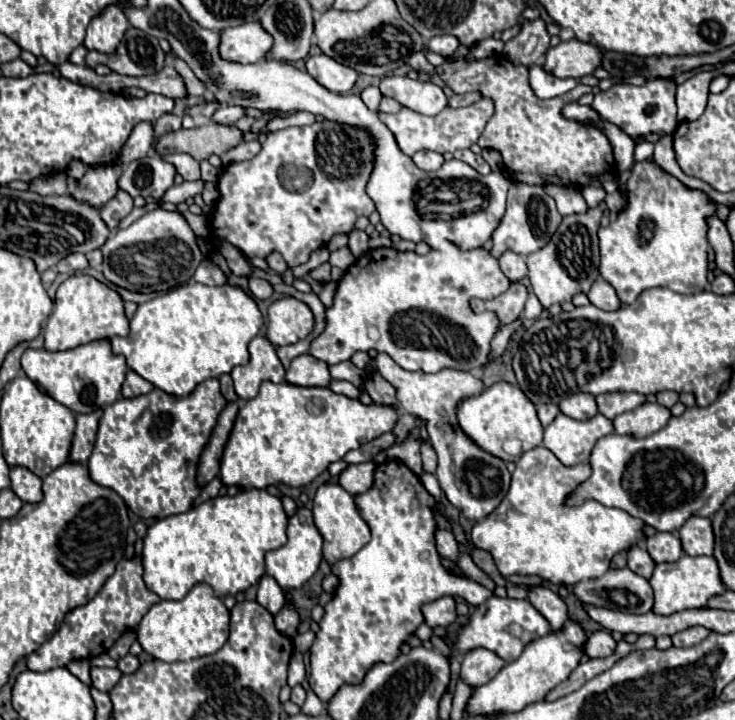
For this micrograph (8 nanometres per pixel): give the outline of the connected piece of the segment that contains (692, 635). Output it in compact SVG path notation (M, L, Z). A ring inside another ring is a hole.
M689 627L685 631L679 631L673 635L673 645L675 647L693 647L697 643L701 643L705 637L709 635L709 631L705 627Z

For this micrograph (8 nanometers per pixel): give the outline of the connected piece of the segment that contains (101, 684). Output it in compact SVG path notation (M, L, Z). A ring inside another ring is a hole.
M93 667L91 669L91 687L99 689L99 691L111 691L117 681L121 679L121 671L119 669L107 669L107 667Z

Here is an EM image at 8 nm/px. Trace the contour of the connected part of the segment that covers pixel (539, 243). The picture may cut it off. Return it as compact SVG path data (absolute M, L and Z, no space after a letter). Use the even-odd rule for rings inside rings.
M511 183L507 195L507 211L493 233L493 249L489 251L493 257L499 257L503 251L511 249L519 255L529 255L539 251L543 245L549 243L553 233L561 223L561 215L555 207L555 199L545 193L543 187L527 185L527 183ZM549 211L549 217L547 217Z

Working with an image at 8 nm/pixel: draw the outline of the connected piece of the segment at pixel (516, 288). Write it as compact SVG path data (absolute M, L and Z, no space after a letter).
M511 283L511 287L501 293L499 297L493 299L473 299L469 305L473 309L473 313L481 313L481 311L493 311L499 319L499 329L517 321L523 315L525 309L525 301L529 297L527 287L519 285L519 283Z

